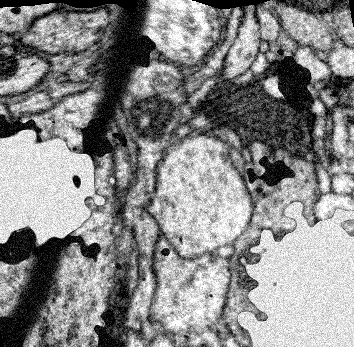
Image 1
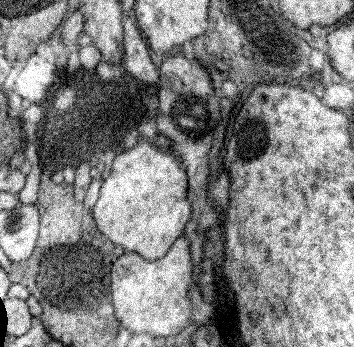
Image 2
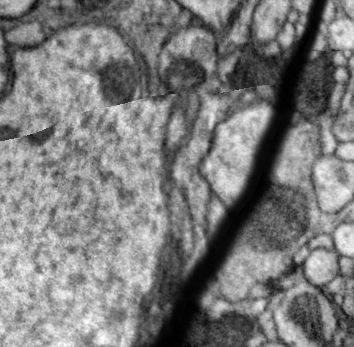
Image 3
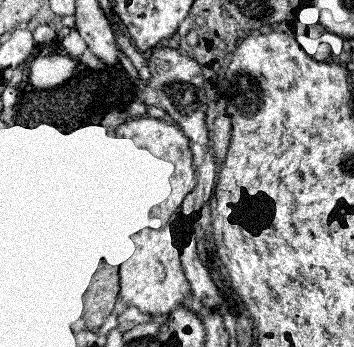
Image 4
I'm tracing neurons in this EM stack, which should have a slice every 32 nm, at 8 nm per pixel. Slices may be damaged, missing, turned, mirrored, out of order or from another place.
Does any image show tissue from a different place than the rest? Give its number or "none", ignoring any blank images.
none

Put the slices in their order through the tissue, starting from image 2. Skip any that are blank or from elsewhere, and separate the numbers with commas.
2, 3, 1, 4

